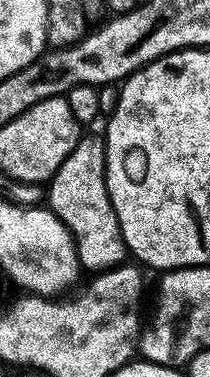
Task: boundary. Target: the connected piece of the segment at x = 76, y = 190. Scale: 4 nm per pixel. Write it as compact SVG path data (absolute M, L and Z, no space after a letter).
M85 134L80 138L70 157L66 157L66 161L62 161L60 168L53 173L47 187L47 206L68 227L76 243L76 256L85 272L107 271L121 266L129 258L130 252L106 185L106 153L104 140L99 134Z

